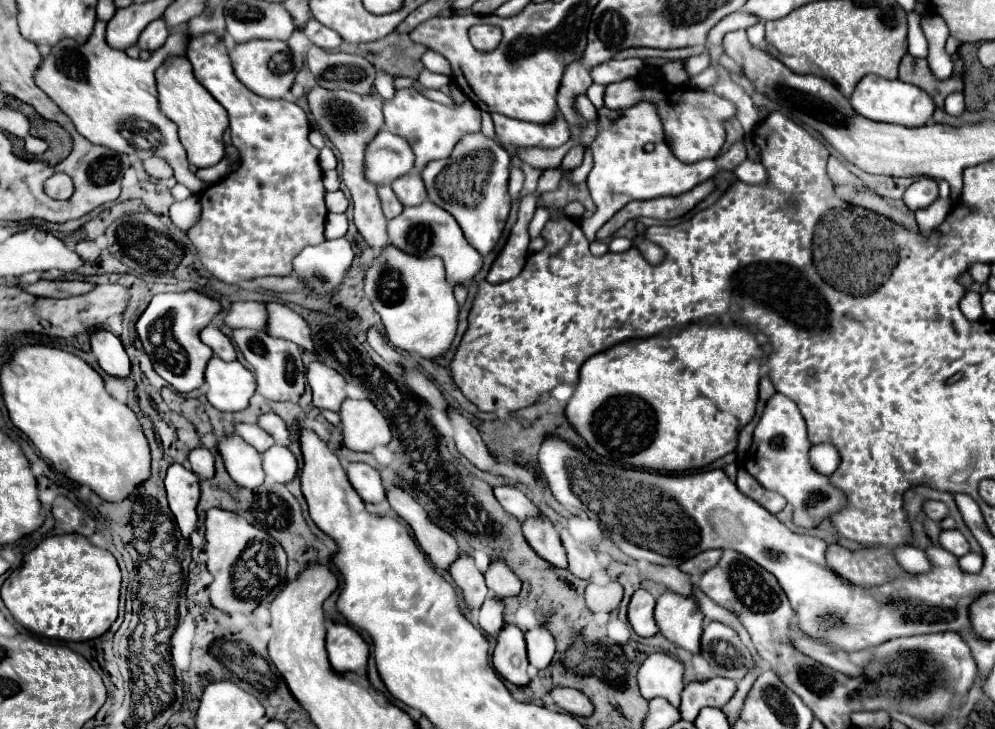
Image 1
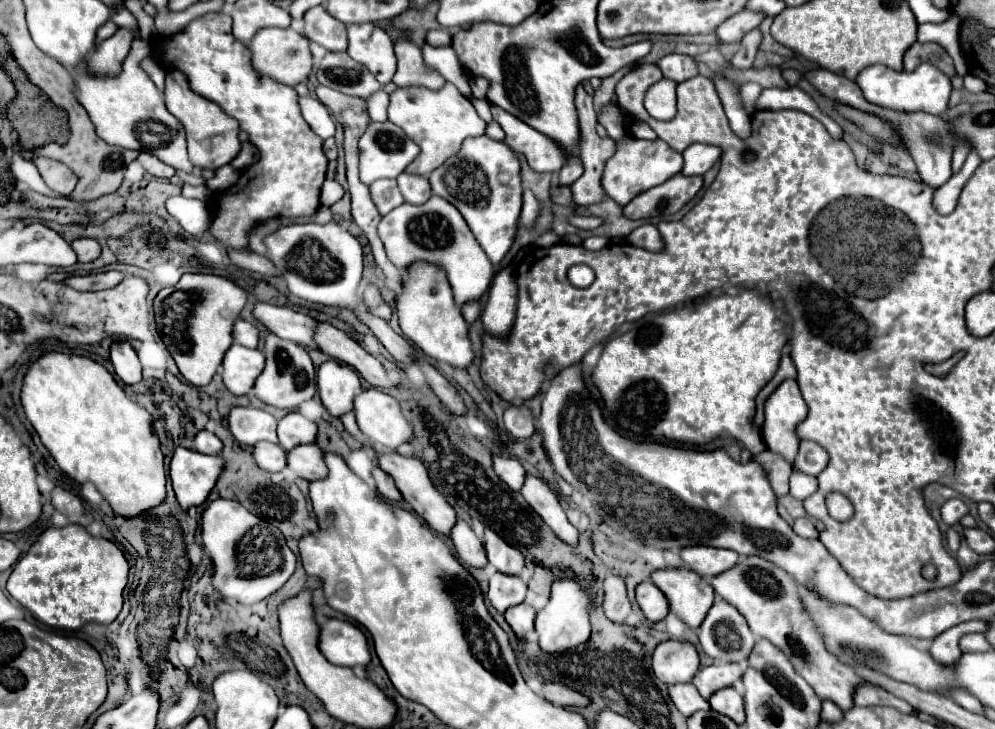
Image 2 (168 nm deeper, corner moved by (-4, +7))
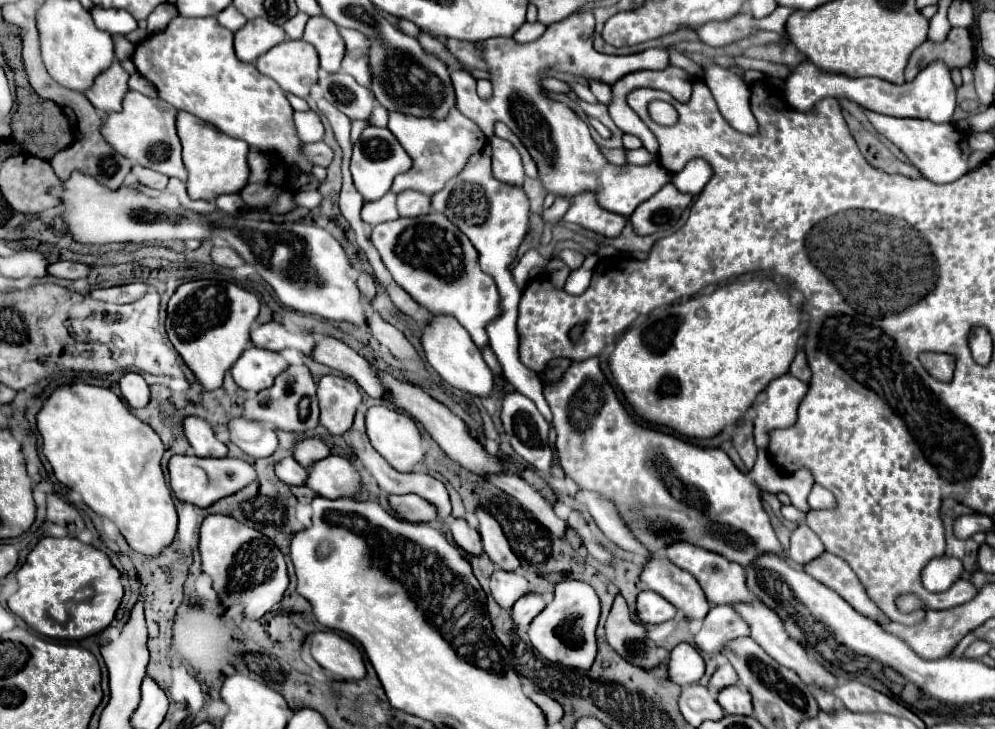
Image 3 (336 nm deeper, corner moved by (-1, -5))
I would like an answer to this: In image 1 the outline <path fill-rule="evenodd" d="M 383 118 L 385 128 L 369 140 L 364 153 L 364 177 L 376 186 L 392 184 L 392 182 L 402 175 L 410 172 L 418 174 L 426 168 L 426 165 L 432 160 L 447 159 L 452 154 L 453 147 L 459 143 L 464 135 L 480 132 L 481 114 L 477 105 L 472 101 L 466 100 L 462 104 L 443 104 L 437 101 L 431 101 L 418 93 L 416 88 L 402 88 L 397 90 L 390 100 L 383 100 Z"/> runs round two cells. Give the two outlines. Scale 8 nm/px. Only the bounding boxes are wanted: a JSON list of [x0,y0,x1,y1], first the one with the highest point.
[[382,88,481,174],[364,128,414,187]]

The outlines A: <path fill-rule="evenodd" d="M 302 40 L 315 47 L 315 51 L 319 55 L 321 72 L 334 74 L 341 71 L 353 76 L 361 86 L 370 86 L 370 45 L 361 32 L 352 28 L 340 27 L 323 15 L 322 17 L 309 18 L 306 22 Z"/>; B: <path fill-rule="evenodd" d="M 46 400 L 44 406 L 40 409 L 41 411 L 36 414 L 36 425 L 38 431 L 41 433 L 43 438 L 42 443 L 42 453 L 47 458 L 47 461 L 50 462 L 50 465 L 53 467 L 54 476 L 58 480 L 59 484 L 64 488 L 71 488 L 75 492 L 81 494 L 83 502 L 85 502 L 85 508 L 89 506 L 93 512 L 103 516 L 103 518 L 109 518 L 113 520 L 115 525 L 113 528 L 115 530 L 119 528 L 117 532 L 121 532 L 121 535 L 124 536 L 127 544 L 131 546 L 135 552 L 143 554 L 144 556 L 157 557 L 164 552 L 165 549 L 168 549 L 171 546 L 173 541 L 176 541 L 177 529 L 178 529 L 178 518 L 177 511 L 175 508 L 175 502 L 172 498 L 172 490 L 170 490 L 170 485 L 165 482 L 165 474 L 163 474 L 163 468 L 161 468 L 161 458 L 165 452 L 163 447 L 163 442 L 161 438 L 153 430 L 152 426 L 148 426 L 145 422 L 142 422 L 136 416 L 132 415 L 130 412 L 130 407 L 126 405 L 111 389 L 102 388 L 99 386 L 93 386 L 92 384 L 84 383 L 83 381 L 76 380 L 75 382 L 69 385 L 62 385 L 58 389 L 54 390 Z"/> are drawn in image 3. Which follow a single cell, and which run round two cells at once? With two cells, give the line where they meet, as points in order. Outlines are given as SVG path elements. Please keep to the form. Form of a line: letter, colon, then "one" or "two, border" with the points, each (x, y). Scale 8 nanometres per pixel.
A: two, border (339, 26), (338, 32), (344, 44), (340, 70)
B: one

